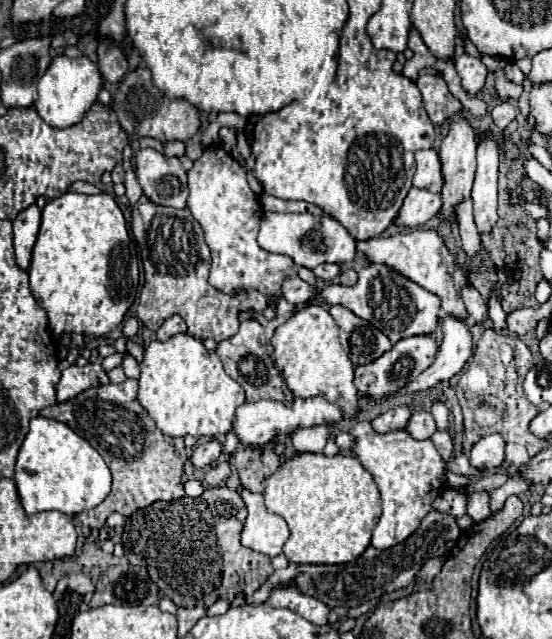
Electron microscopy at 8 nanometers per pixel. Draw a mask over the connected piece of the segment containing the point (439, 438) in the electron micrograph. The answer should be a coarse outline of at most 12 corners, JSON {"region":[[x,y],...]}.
{"region":[[436,431],[434,441],[442,459],[452,455],[452,437],[448,431]]}

